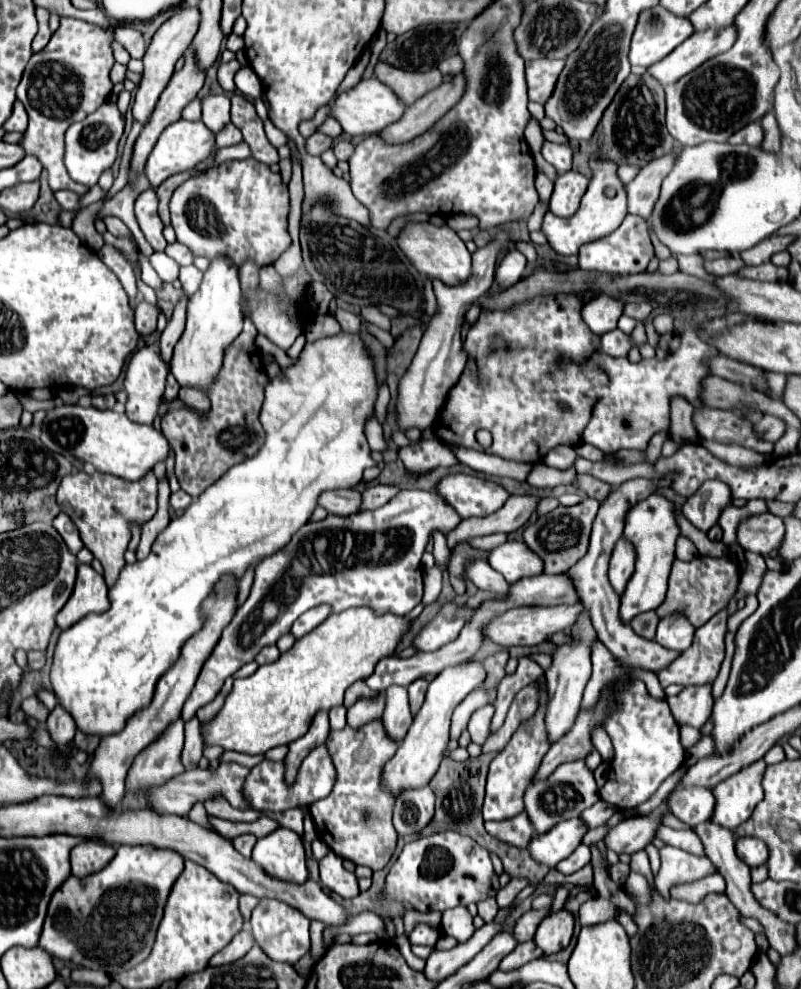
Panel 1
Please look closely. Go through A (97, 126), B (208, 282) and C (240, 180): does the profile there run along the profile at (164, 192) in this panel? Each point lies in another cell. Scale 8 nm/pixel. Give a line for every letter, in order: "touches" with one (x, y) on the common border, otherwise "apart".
A: apart
B: apart
C: touches (178, 186)

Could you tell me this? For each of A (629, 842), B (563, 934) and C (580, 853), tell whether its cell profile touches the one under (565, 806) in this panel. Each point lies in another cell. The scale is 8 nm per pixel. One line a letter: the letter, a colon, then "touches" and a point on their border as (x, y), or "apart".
A: apart
B: apart
C: apart

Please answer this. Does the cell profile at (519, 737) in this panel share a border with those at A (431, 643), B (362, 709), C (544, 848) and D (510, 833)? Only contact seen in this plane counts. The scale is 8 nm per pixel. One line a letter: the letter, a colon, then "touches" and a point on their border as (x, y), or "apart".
A: apart
B: apart
C: apart
D: touches (504, 819)

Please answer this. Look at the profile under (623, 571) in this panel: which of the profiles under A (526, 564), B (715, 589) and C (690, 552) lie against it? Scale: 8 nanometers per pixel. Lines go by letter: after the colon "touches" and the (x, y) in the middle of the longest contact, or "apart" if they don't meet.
A: apart
B: apart
C: apart

